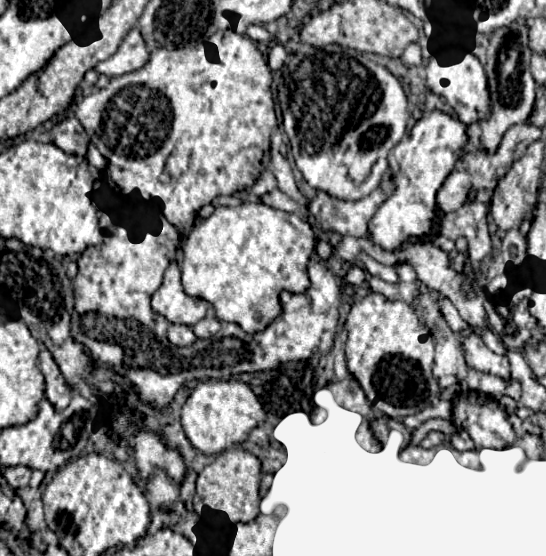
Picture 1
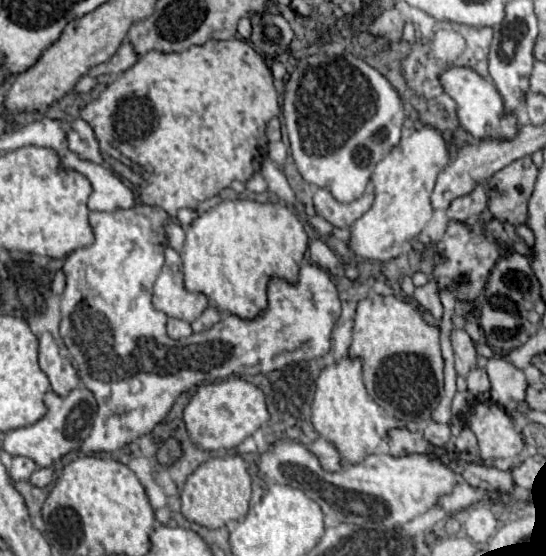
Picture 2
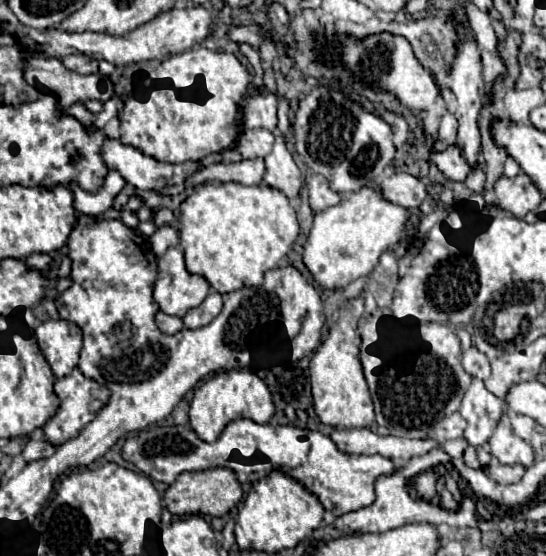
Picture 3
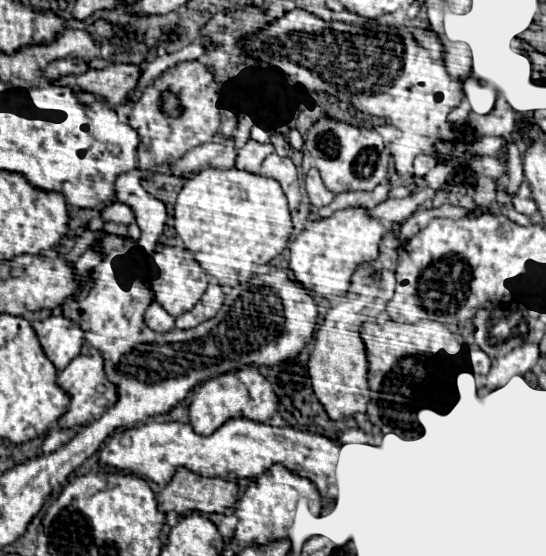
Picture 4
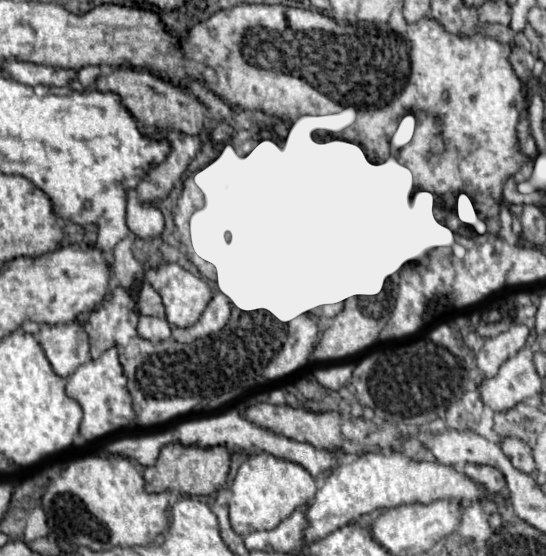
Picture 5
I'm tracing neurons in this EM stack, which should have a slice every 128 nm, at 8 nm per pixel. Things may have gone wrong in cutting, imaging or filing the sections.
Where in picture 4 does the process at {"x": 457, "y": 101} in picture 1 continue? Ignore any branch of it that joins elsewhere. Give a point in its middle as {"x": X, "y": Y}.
{"x": 545, "y": 176}

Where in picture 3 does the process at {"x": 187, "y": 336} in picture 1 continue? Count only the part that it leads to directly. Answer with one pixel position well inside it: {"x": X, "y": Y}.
{"x": 169, "y": 325}

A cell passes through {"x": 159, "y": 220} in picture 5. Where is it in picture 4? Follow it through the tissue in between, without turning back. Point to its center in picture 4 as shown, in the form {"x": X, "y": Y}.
{"x": 150, "y": 213}

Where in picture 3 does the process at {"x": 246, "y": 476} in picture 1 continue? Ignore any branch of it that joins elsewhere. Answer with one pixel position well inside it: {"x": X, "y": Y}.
{"x": 215, "y": 492}

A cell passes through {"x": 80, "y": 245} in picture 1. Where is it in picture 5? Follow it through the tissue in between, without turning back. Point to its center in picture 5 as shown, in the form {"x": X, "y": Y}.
{"x": 0, "y": 218}

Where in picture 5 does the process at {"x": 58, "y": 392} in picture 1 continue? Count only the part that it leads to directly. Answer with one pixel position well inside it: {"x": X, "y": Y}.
{"x": 67, "y": 348}

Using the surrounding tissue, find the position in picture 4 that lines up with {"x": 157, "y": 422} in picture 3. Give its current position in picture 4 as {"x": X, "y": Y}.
{"x": 157, "y": 422}

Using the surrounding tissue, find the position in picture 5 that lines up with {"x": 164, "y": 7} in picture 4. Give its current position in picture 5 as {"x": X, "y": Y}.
{"x": 166, "y": 12}

